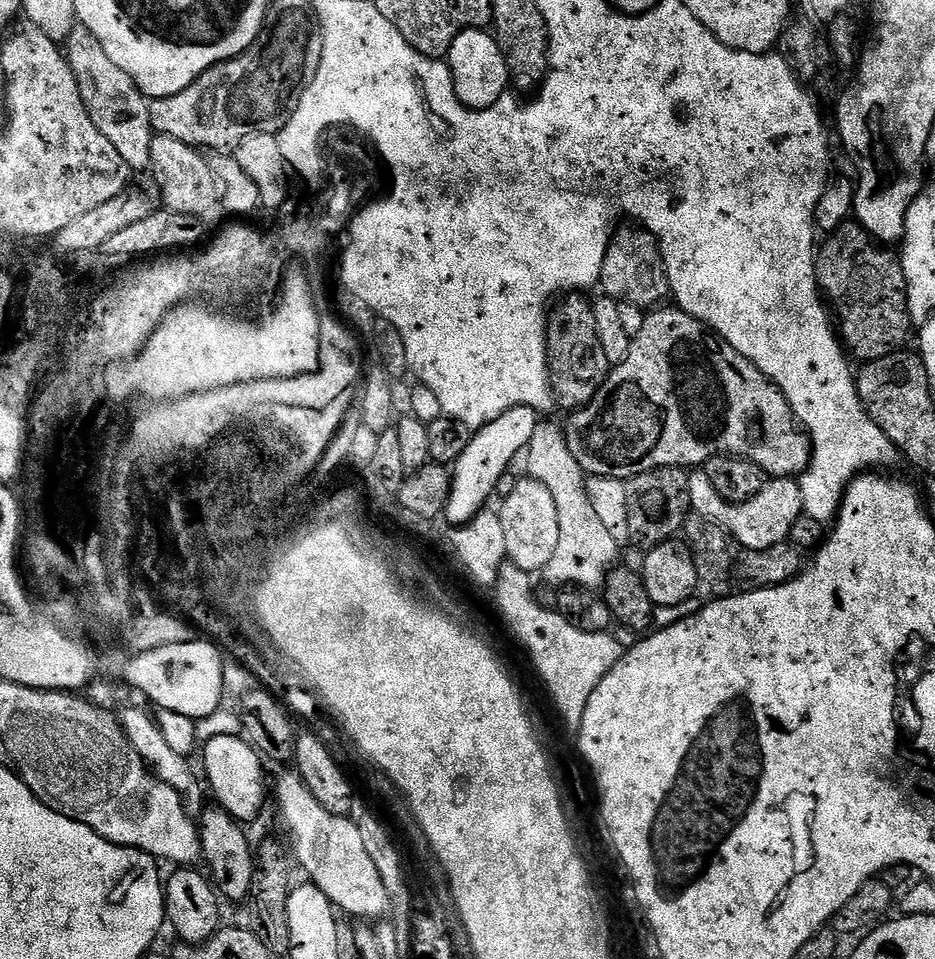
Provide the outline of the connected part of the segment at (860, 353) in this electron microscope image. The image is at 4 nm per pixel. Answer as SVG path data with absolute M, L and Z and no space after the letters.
M855 222L844 224L825 240L828 241L825 244L823 241L818 248L818 287L838 321L843 347L851 355L853 352L860 362L886 358L886 354L901 351L914 325L908 316L908 287L899 255L891 247L873 240Z

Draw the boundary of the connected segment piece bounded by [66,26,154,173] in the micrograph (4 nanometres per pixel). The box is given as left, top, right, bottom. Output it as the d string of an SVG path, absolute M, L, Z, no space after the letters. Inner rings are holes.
M77 26L72 29L66 41L66 55L68 64L74 70L82 102L94 126L98 126L114 150L122 154L122 162L126 162L128 169L133 173L145 171L150 162L150 146L154 135L148 109L149 97L140 91L126 70L118 70L118 66L114 66L114 61L106 54L106 50L102 50L98 38L94 38L88 28Z

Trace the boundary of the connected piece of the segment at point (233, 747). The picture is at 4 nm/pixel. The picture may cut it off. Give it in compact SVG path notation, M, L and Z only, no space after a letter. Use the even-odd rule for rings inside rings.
M243 735L216 737L205 743L202 750L204 772L208 775L208 784L212 787L213 794L216 795L215 803L225 808L235 820L249 822L248 820L258 819L264 808L264 799L270 796L270 784L264 781L265 761L261 753Z

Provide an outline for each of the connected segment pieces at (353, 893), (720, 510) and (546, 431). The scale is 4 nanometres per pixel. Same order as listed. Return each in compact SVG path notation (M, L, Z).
M292 770L282 773L280 781L274 784L274 796L280 799L284 824L292 831L292 840L296 843L294 860L297 865L300 863L304 867L304 872L308 875L305 877L318 885L322 894L326 894L329 902L341 913L383 917L383 912L388 912L390 908L386 888L373 859L366 854L357 821L347 816L330 814L330 810L322 810L314 794Z
M692 470L688 472L688 493L692 503L691 511L695 515L720 524L735 538L741 549L749 552L785 543L790 534L790 526L794 526L794 522L798 522L798 518L804 515L802 490L792 478L769 479L761 492L754 494L754 498L741 504L731 504L722 498L722 494L718 494L718 490L714 490L714 482L710 482L703 470Z
M547 418L541 419L534 430L527 456L527 475L546 485L554 498L554 506L558 506L558 546L554 549L554 558L544 568L542 579L555 586L581 584L583 588L599 589L617 563L616 540L620 544L629 543L625 481L589 479L570 450L565 429Z

